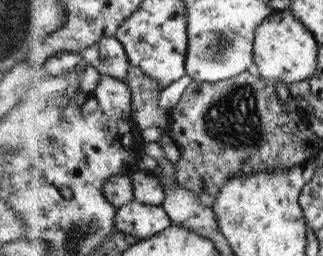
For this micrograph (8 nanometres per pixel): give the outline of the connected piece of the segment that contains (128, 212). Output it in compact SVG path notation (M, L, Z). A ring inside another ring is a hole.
M138 200L119 208L117 213L117 231L137 235L142 240L162 233L173 222L163 205L150 205Z

